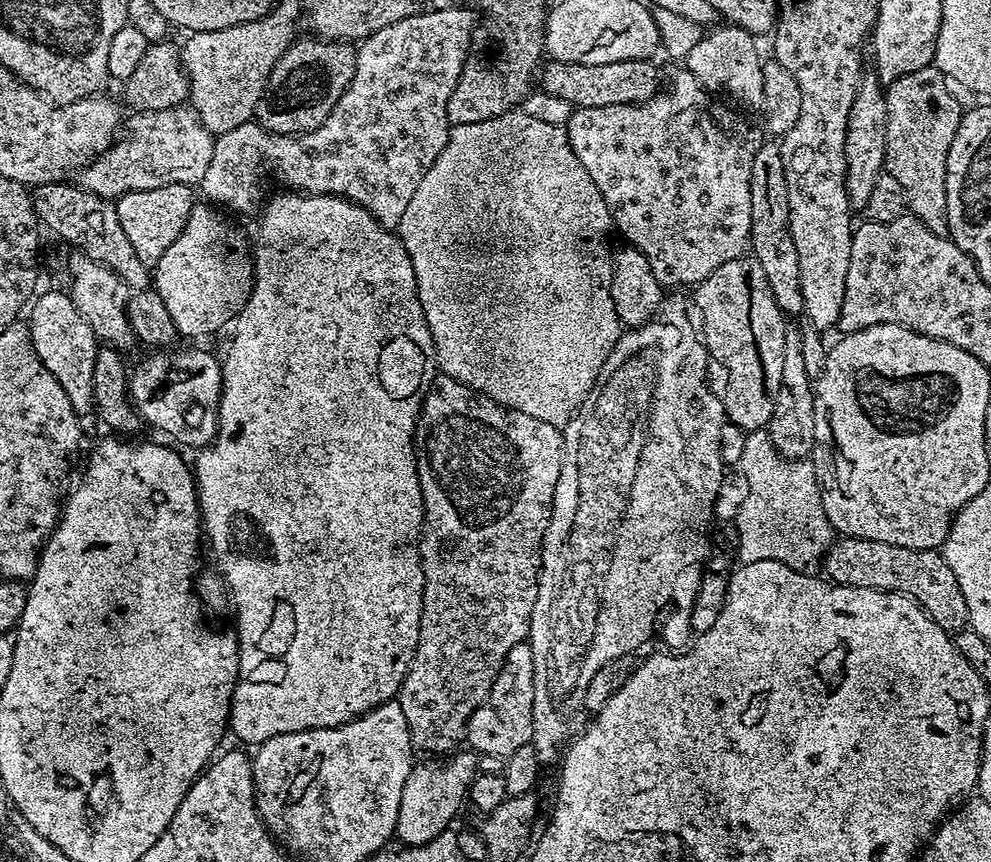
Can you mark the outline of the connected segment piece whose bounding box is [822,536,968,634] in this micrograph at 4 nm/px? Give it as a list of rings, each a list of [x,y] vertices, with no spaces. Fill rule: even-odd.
[[[846,536],[837,539],[824,555],[822,572],[834,584],[901,592],[924,609],[932,617],[932,621],[942,626],[946,633],[955,634],[968,624],[966,598],[962,598],[958,578],[954,578],[954,570],[946,566],[943,555],[931,548],[910,550],[906,546],[894,546],[890,542],[874,542],[866,538]]]

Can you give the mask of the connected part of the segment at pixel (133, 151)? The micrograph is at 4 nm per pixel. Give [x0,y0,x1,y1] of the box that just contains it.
[78,106,214,201]

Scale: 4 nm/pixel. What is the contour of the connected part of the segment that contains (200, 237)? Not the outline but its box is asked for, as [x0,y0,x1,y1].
[154,202,254,337]

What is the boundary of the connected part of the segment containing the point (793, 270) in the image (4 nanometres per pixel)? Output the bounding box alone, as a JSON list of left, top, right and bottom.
[750,143,804,317]

